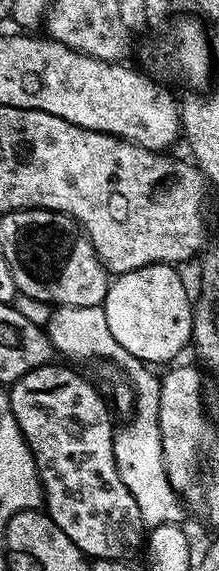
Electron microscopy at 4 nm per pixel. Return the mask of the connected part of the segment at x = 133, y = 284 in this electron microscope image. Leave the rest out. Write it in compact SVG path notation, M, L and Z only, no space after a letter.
M171 264L140 268L116 277L105 296L107 326L111 326L115 342L149 366L175 359L184 348L190 347L193 338L195 304L189 301L189 292L177 272L180 271Z

